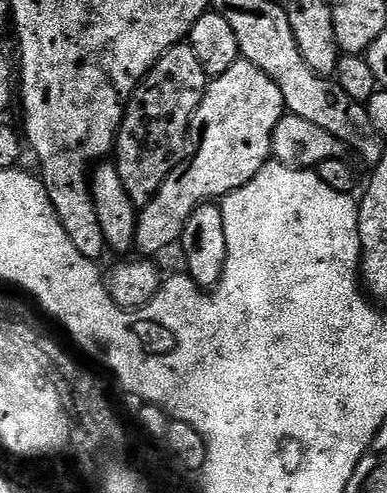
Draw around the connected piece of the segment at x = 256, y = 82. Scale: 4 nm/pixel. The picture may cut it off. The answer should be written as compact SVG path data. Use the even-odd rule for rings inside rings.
M239 60L231 64L231 68L223 72L223 76L212 79L206 85L203 100L189 120L187 142L191 149L169 173L157 195L147 205L140 207L137 216L136 249L145 253L142 255L157 256L153 254L167 249L168 246L176 247L180 243L181 233L191 212L195 212L197 206L220 200L232 190L243 188L243 184L252 180L265 167L265 163L270 161L275 124L279 124L279 120L284 118L286 113L283 92L279 92L279 88L275 88L275 80L255 68L255 64Z

